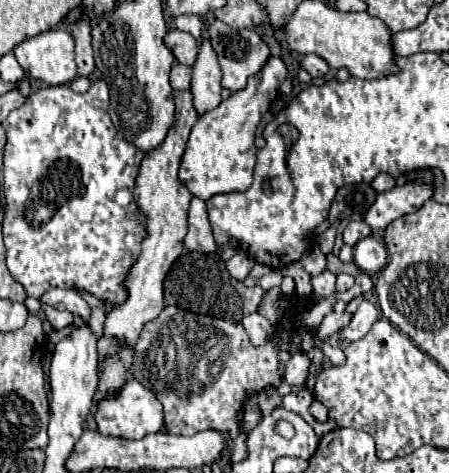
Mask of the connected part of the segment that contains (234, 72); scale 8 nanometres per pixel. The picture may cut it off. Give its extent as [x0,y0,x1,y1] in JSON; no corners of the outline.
[205,19,271,93]

